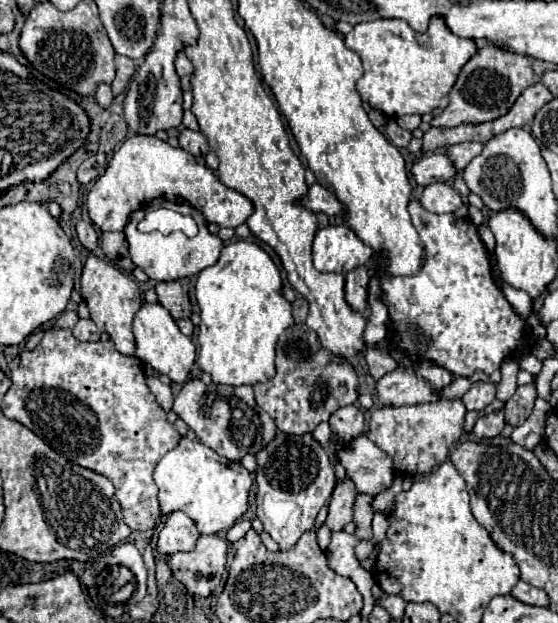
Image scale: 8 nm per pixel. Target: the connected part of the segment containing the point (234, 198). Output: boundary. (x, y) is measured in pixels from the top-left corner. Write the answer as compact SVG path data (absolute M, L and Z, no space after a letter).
M140 134L130 136L112 154L104 174L88 192L86 206L96 228L100 228L102 232L114 232L126 226L132 210L140 208L160 194L166 194L170 200L186 198L194 208L202 210L208 222L214 222L222 228L236 228L244 224L254 212L254 204L244 194L224 186L214 176L214 172L208 166L198 164L192 154L184 152L182 148L174 148L156 136Z

